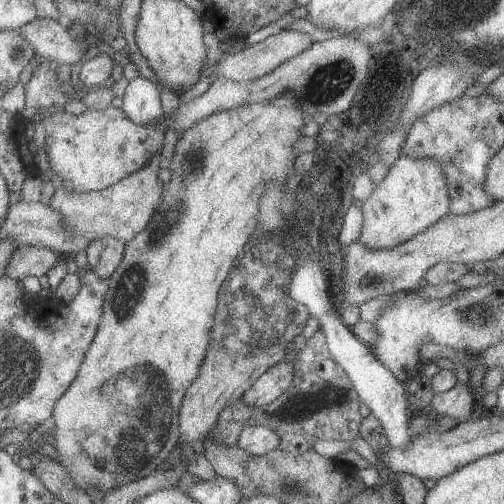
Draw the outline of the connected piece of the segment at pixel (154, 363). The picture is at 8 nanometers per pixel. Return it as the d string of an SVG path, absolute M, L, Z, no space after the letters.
M285 91L283 94L265 99L263 102L245 103L232 109L211 113L209 116L193 122L191 126L183 129L177 136L174 152L168 166L170 179L167 183L162 184L160 201L156 206L157 210L152 213L145 228L134 234L133 238L125 244L122 259L109 278L107 278L109 288L103 299L102 313L96 333L90 342L75 378L71 381L69 388L61 395L61 398L55 401L52 410L56 429L51 437L50 444L53 447L55 446L59 453L59 463L64 465L74 483L87 494L91 492L88 486L96 485L105 494L117 485L135 481L135 478L139 480L143 477L148 477L165 460L171 458L172 448L177 446L179 442L178 410L185 391L190 382L193 382L193 379L197 376L202 358L205 356L210 339L210 330L214 321L219 289L223 281L226 280L227 274L229 274L229 269L233 260L235 260L235 256L241 252L243 244L251 238L251 234L257 228L257 204L259 204L261 194L264 193L263 188L266 187L266 183L271 182L283 185L285 184L287 174L295 170L293 162L295 162L296 154L292 144L300 137L299 129L304 126L304 117L305 114L302 113L297 98L293 96L293 93Z

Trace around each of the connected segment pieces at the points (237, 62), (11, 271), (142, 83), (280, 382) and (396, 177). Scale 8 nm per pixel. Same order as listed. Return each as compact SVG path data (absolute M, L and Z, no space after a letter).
M284 29L275 35L263 38L263 41L257 42L252 46L245 47L238 53L230 56L221 56L215 64L213 72L219 77L232 81L252 81L264 74L272 71L282 62L294 57L297 53L304 51L312 43L311 37L303 32L294 31L293 29Z
M20 244L10 254L4 268L4 274L18 282L25 276L38 278L42 274L46 274L58 258L58 254L49 248Z
M139 76L129 80L121 98L121 110L137 126L159 125L164 118L159 92L159 86L149 79Z
M291 359L288 361L279 361L277 364L270 366L245 392L242 394L242 399L245 404L258 407L269 404L275 400L285 389L293 382L294 368Z
M401 154L359 207L363 220L356 242L366 249L390 249L449 213L446 178L437 161L427 157L412 159Z

